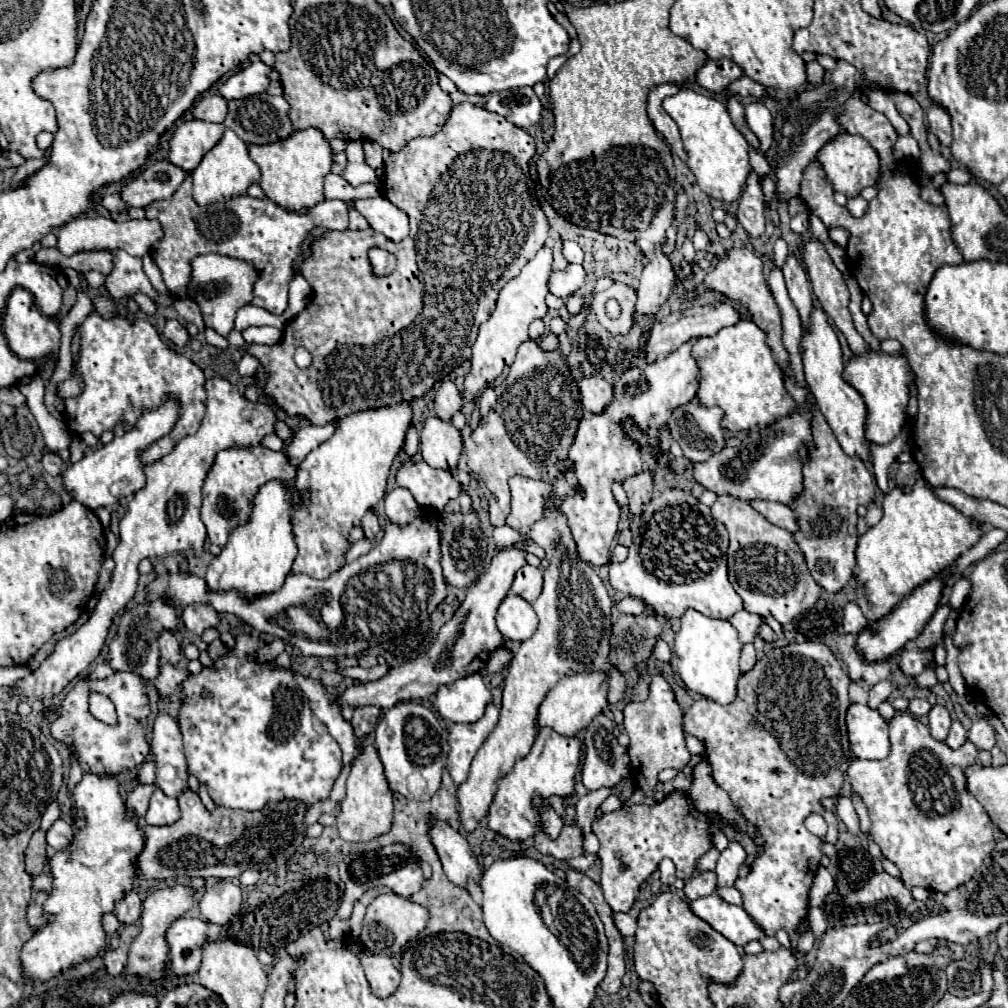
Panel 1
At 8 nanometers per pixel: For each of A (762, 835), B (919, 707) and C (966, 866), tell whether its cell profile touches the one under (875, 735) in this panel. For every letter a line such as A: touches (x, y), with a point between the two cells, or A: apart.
A: touches (847, 732)
B: apart
C: touches (889, 751)

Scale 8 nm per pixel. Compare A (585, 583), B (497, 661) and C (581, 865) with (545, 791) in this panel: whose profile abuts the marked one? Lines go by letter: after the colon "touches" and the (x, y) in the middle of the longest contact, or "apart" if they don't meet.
A: touches (511, 770)
B: apart
C: apart

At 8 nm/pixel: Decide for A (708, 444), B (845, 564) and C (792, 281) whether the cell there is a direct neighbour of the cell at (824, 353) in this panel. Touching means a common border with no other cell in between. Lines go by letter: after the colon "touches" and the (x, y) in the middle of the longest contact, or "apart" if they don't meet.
A: apart
B: touches (835, 435)
C: touches (808, 321)

